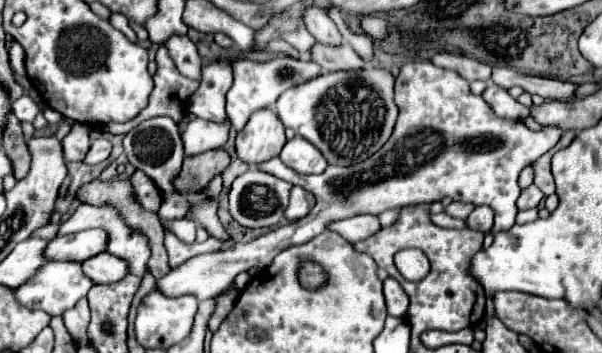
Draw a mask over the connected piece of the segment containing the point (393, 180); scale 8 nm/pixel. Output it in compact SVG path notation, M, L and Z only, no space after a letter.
M429 60L407 62L401 66L401 72L395 80L395 104L399 108L399 118L397 118L397 124L393 128L391 138L387 140L387 144L383 144L383 148L379 152L375 152L373 156L369 156L367 160L363 160L359 164L345 166L345 168L327 166L327 170L323 174L315 174L315 176L297 174L295 170L287 168L279 158L273 158L265 164L259 164L261 170L271 172L273 176L285 180L293 186L301 186L301 188L309 190L317 200L313 210L305 218L299 218L299 220L289 222L285 226L279 226L275 230L269 230L267 234L261 234L247 244L237 242L235 246L221 248L219 252L193 256L187 262L183 262L181 266L177 266L175 270L171 270L167 276L163 276L163 280L157 280L157 288L165 296L195 294L197 300L207 300L207 298L223 294L231 286L233 278L239 272L247 272L251 268L259 268L259 270L267 268L279 252L283 252L291 246L309 242L311 238L325 232L329 228L329 224L333 224L337 220L359 216L359 214L375 214L377 216L385 210L395 210L395 208L401 208L407 204L419 204L419 202L435 202L435 200L441 200L443 196L451 196L453 200L461 200L461 202L471 202L475 206L481 206L481 204L491 206L495 210L495 224L493 224L491 234L495 236L495 232L505 232L507 228L511 228L515 224L515 214L517 214L515 202L521 192L517 186L519 172L527 164L531 164L539 156L543 156L547 150L551 150L563 134L561 128L543 126L541 130L533 132L533 130L525 128L523 122L519 122L519 120L509 122L509 120L497 118L481 96L471 94L467 80L463 80L457 72L437 68Z

